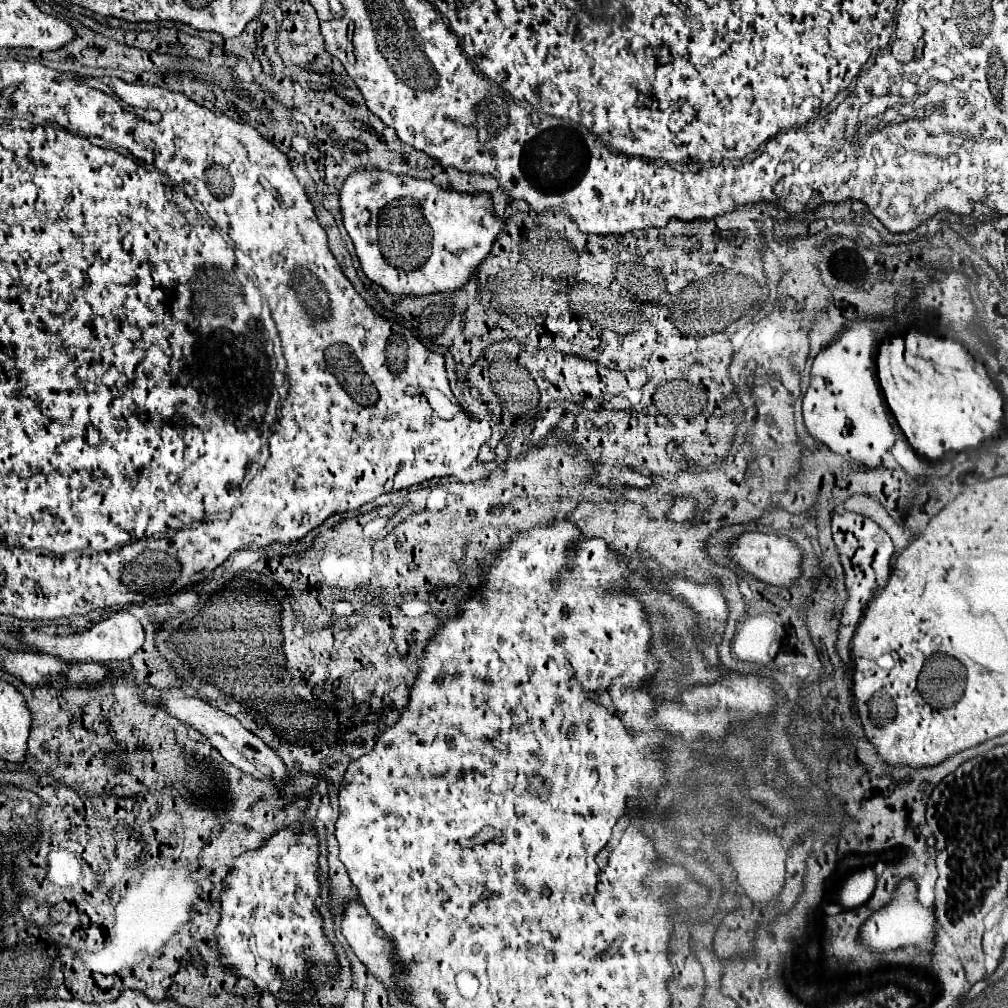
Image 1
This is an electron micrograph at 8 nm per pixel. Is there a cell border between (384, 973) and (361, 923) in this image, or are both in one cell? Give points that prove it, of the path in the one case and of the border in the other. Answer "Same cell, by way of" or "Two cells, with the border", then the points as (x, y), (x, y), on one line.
Same cell, by way of (369, 957)

